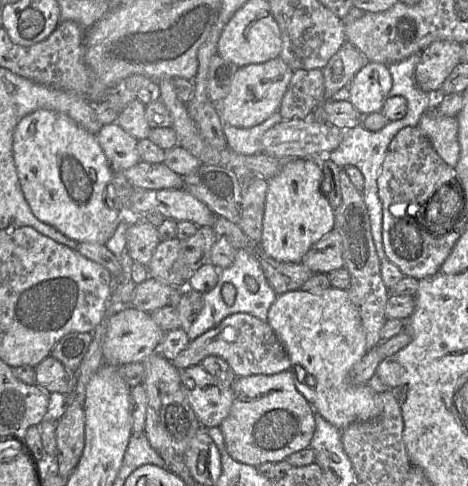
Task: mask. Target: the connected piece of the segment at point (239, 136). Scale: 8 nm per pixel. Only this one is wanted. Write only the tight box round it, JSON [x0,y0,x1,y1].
[222,112,284,155]

